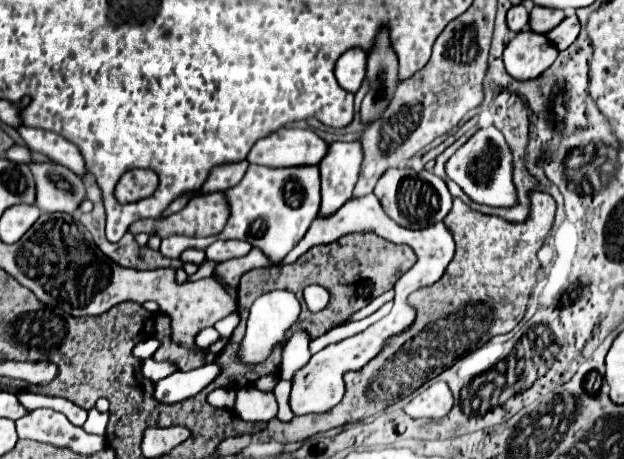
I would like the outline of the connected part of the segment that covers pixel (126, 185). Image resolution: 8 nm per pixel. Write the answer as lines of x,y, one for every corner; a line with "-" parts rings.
133,170
121,176
115,196
117,200
131,202
131,199
144,199
151,196
157,188
157,174
149,170

